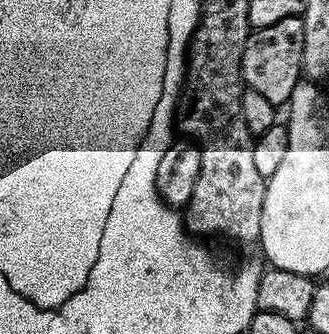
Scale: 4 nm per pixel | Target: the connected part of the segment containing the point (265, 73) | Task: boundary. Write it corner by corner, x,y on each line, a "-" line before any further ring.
301,16
283,18
272,26
252,29
241,59
244,87
256,90
262,98
267,98
267,102
278,106
288,105
295,86
303,80
304,45
305,21

